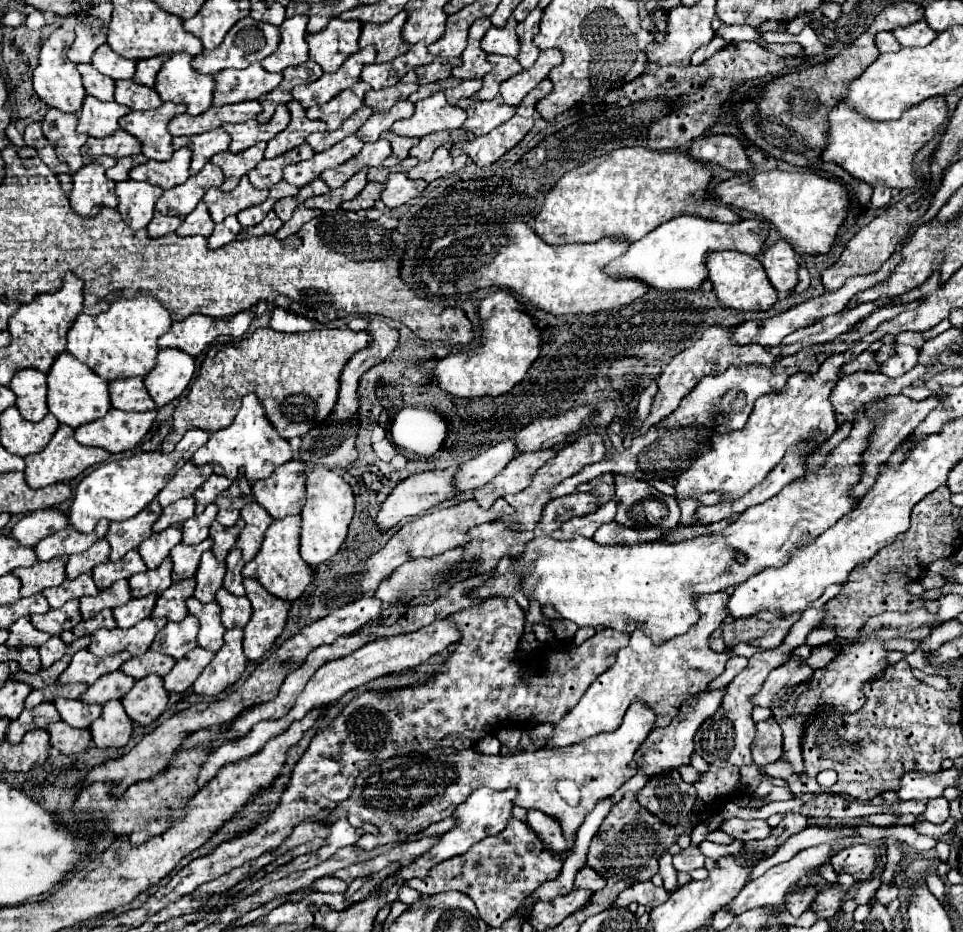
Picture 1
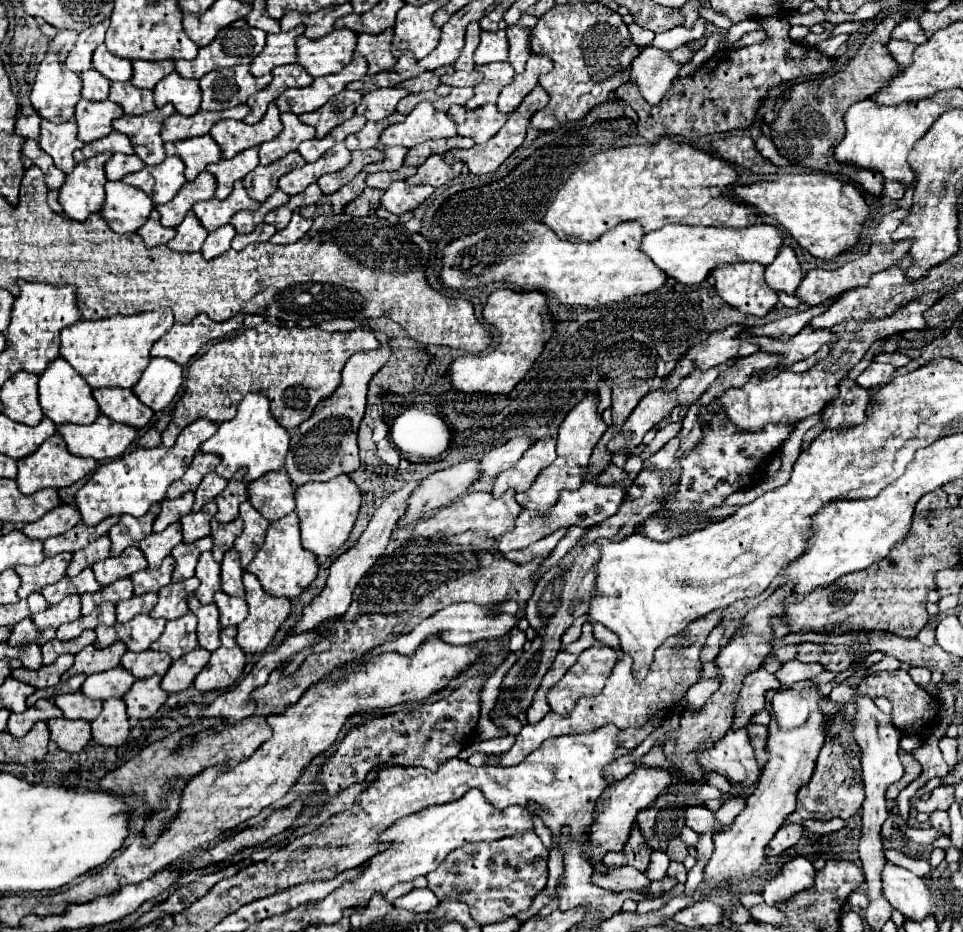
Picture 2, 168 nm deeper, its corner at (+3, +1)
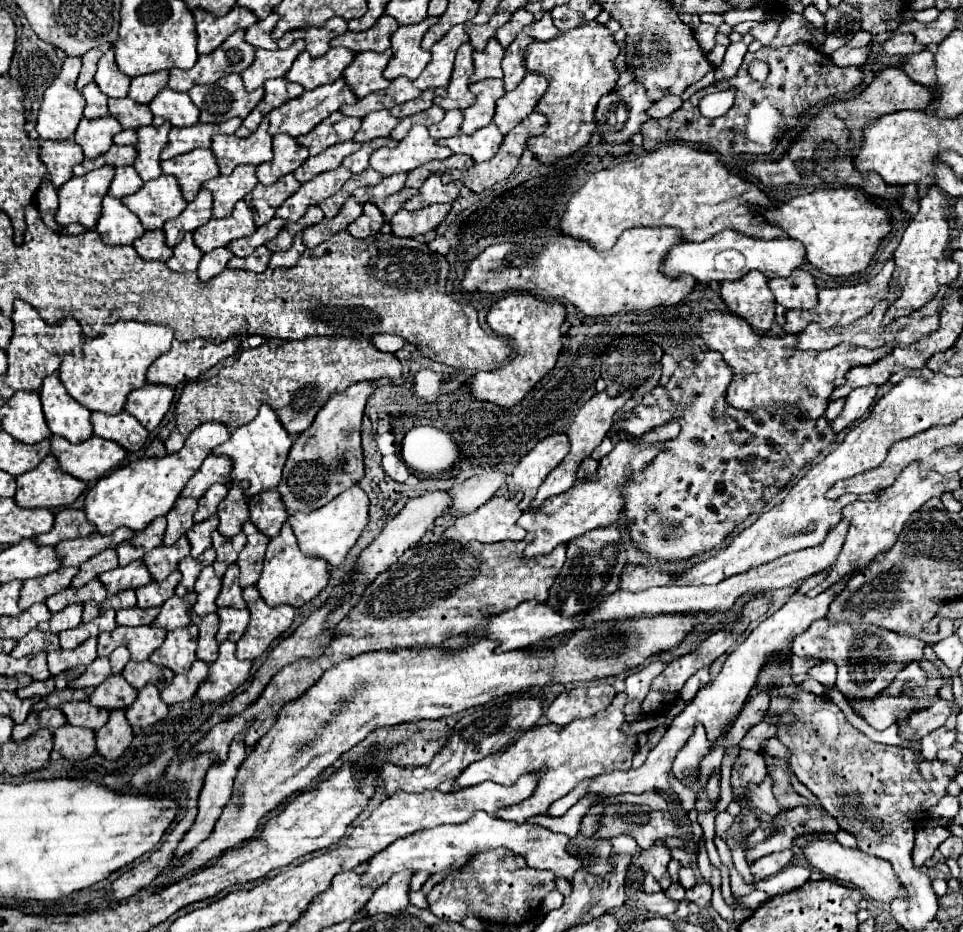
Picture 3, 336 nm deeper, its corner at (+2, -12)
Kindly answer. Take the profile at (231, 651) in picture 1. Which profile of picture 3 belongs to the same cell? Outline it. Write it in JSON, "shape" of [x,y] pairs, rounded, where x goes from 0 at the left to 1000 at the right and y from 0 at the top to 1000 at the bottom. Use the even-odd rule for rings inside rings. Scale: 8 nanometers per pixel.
{"shape":[[[231,688],[228,705],[218,711],[218,722],[214,731],[206,737],[204,748],[210,752],[226,752],[245,741],[260,726],[260,709],[249,709],[243,703],[245,690]]]}

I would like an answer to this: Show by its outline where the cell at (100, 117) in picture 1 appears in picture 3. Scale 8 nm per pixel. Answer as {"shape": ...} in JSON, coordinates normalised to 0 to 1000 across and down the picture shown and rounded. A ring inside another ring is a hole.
{"shape":[[[104,126],[104,128],[85,128],[77,151],[85,158],[89,171],[100,171],[102,166],[108,166],[116,158],[116,147],[127,141],[127,134],[116,126]]]}

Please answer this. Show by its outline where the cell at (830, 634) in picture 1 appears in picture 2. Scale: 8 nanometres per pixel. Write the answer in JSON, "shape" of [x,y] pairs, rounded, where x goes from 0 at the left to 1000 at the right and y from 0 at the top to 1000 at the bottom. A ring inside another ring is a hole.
{"shape":[[[815,692],[809,696],[804,696],[803,702],[810,710],[815,711],[827,705],[828,692]]]}

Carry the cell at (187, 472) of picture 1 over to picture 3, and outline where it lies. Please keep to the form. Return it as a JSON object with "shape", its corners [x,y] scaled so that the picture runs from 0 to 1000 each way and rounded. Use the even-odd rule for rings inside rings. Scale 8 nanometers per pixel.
{"shape":[[[218,488],[208,505],[195,516],[195,520],[189,527],[189,533],[201,533],[208,535],[214,525],[222,518],[237,518],[239,516],[239,508],[241,508],[241,495],[233,488]]]}

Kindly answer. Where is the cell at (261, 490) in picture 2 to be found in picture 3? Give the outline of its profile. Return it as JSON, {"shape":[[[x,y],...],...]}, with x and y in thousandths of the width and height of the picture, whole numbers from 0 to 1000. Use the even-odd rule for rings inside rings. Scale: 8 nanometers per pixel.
{"shape":[[[272,527],[258,538],[260,559],[276,574],[287,576],[291,572],[293,561],[299,557],[297,544],[289,531],[289,527]]]}

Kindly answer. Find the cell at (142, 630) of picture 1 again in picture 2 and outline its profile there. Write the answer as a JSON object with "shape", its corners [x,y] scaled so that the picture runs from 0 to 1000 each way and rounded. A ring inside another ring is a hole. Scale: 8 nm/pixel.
{"shape":[[[144,659],[138,665],[130,670],[119,670],[119,672],[103,671],[99,674],[100,687],[99,695],[111,695],[117,689],[128,689],[136,700],[151,700],[155,697],[157,689],[161,689],[169,674],[171,674],[169,663],[157,663],[155,659]]]}

